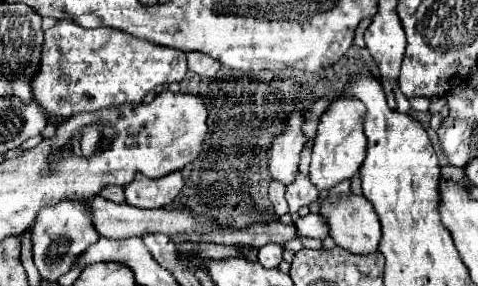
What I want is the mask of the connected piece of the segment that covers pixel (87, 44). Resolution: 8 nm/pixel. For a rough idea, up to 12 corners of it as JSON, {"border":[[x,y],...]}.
{"border":[[57,21],[31,79],[49,115],[141,103],[185,53]]}

